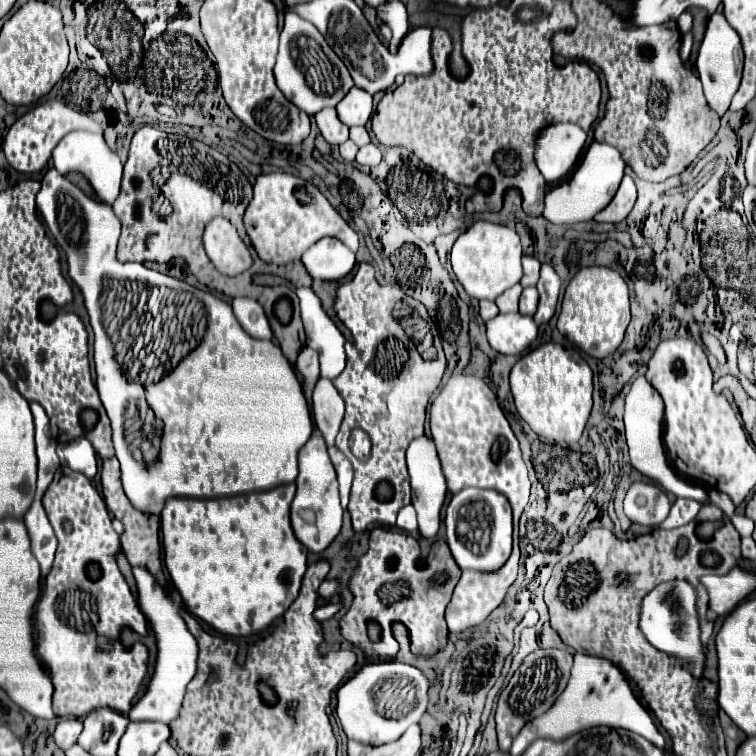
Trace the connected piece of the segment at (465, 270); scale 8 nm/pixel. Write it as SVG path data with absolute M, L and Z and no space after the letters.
M475 221L463 235L457 237L451 251L451 265L457 281L463 285L469 297L497 299L503 291L511 289L521 279L521 243L519 235L507 227L489 221Z

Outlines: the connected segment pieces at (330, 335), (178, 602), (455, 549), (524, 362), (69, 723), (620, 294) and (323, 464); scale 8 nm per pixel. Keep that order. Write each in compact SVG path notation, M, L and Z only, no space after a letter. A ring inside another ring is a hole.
M311 287L297 289L297 297L299 297L300 313L306 333L306 346L318 353L320 377L334 379L345 367L345 349L343 349L343 345L345 345L346 339L335 323L331 321L331 317L323 311L321 301L313 293Z
M133 567L133 575L137 579L137 589L139 589L139 607L145 613L145 617L151 621L151 627L157 637L159 653L157 653L157 665L155 665L155 673L149 681L147 693L133 705L133 709L129 711L129 719L131 721L171 723L179 715L185 687L195 675L199 647L197 647L195 637L189 633L189 629L183 621L181 613L185 611L185 603L183 603L181 595L177 593L177 589L171 583L161 585L153 577L153 573L147 571L145 567Z
M465 487L455 493L445 511L445 529L447 545L461 569L497 571L511 555L511 505L499 491Z
M541 343L523 355L511 371L511 391L519 417L544 443L559 443L579 451L581 433L587 425L593 405L593 373L579 349L559 343Z
M63 719L57 723L53 737L61 749L69 749L71 745L77 743L77 737L81 735L81 731L83 731L83 725L79 719Z
M585 267L567 285L557 329L589 357L603 359L621 345L629 319L629 291L623 277L609 267Z
M313 431L311 439L299 451L299 475L297 475L297 493L291 503L291 525L297 533L297 539L313 553L321 553L329 547L329 543L341 531L341 517L343 509L339 503L339 489L337 489L337 475L327 455L327 445L319 433Z

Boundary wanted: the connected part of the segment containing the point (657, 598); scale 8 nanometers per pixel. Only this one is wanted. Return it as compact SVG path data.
M683 579L665 581L653 587L643 597L641 603L641 619L639 629L645 635L645 639L659 651L673 655L677 659L685 659L687 671L695 679L703 679L705 673L705 647L701 643L701 627L699 627L699 613L697 613L697 589Z

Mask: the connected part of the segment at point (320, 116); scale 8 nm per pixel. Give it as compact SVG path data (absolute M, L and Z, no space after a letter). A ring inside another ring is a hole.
M325 107L315 115L317 127L321 131L321 135L325 137L327 143L331 145L341 145L349 139L349 127L345 123L339 121L337 111L333 107Z

